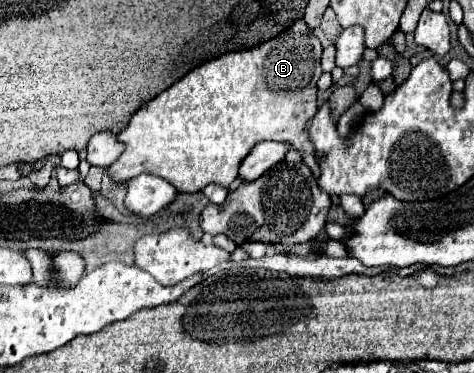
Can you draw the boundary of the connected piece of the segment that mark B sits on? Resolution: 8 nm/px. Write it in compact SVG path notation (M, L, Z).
M298 20L294 26L284 30L280 36L242 52L222 54L214 60L188 72L182 80L160 92L154 100L146 102L132 118L130 124L118 134L118 142L126 146L122 156L106 170L114 182L128 182L130 178L148 172L174 184L178 192L200 192L208 184L228 186L238 176L238 168L248 152L264 140L284 140L294 144L303 157L303 162L315 179L320 175L310 136L304 134L308 120L314 118L318 104L316 82L320 70L322 46L312 30Z

